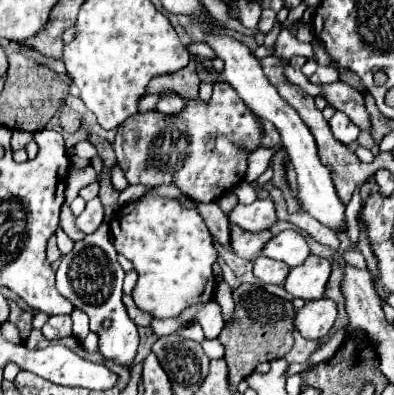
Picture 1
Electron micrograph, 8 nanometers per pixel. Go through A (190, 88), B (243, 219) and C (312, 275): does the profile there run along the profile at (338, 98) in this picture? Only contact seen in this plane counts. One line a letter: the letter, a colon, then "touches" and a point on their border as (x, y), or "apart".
A: apart
B: apart
C: apart

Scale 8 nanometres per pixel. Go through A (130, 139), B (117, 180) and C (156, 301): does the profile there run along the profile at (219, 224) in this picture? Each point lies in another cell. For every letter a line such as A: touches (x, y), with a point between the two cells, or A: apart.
A: touches (205, 203)
B: apart
C: touches (206, 226)

